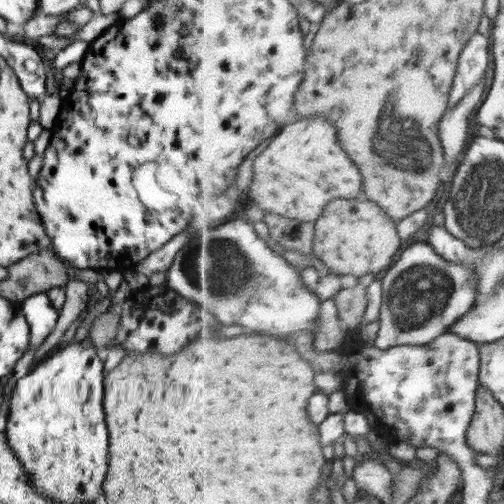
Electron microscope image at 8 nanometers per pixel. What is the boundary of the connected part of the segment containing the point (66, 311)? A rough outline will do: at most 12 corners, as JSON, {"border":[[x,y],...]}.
{"border":[[67,280],[56,325],[41,342],[29,367],[60,340],[87,306],[88,285]]}

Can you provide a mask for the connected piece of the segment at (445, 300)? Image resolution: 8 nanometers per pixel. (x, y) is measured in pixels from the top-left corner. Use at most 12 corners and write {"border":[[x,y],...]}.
{"border":[[427,242],[383,280],[375,346],[423,346],[477,304],[473,264]]}

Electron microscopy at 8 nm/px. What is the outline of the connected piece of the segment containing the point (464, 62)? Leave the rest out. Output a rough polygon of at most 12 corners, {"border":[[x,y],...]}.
{"border":[[478,32],[458,62],[448,109],[479,85],[491,62],[491,40]]}

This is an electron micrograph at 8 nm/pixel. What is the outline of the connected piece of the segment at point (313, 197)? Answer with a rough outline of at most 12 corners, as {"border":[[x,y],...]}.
{"border":[[288,123],[255,160],[251,194],[315,222],[335,198],[364,197],[337,126]]}

